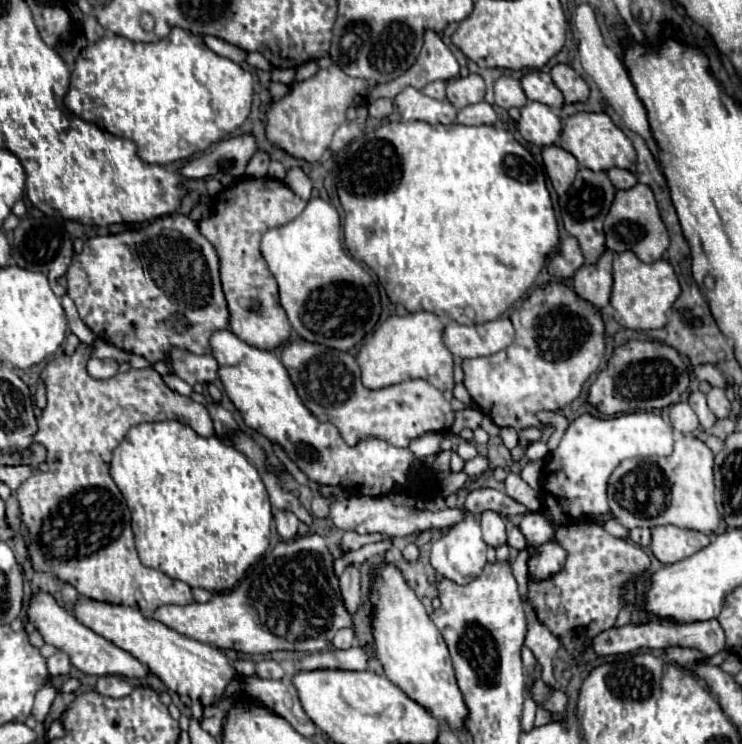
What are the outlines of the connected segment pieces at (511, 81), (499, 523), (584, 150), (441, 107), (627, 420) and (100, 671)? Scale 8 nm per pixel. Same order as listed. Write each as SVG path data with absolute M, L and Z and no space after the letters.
M501 76L495 80L495 104L509 110L513 106L521 108L527 104L527 96L519 84L519 80L511 76Z
M485 510L479 518L481 522L481 530L483 530L483 540L489 544L489 546L499 546L507 540L505 536L505 522L503 518L493 512L493 510Z
M577 112L567 116L561 130L559 144L571 152L579 166L589 170L609 170L609 168L631 168L635 162L635 148L631 140L613 124L605 112Z
M405 88L401 90L393 104L397 106L403 120L423 120L429 124L453 124L457 118L457 108L447 100L439 102L425 96L421 90Z
M633 412L613 418L595 418L581 414L575 418L565 436L561 438L551 458L545 462L545 508L547 518L553 526L581 520L591 514L609 512L607 504L607 480L617 464L625 458L647 458L647 456L669 456L673 452L673 428L659 414Z
M39 590L31 596L29 608L27 608L27 618L29 618L29 622L35 624L35 628L43 636L45 644L51 644L57 650L65 652L71 658L71 664L77 666L85 674L95 674L95 676L117 674L117 676L127 676L127 678L149 674L149 670L137 658L133 658L129 652L121 650L121 648L117 648L113 642L105 640L103 636L95 634L91 628L83 626L67 608L57 604L57 600L47 592Z

